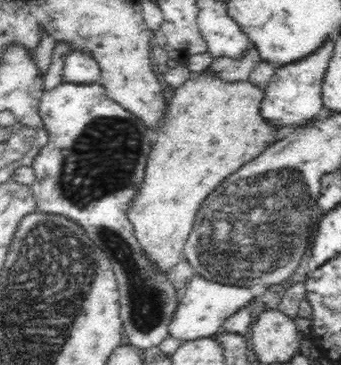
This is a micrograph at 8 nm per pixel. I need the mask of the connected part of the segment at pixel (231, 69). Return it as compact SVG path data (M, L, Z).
M252 44L244 53L244 57L238 57L238 59L214 58L206 70L219 75L225 81L246 81L249 79L249 73L256 65L261 65L261 62L258 50Z

